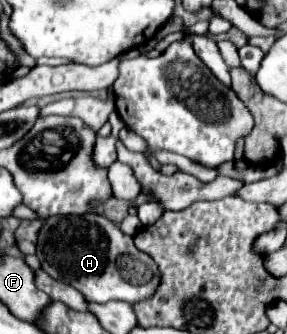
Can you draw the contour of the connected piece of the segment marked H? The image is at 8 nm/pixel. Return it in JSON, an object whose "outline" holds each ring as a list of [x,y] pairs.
{"outline":[[[100,213],[84,217],[48,217],[38,235],[36,257],[42,269],[58,281],[78,289],[90,303],[148,301],[160,287],[160,269],[150,255],[136,249],[130,235],[122,233]]]}

